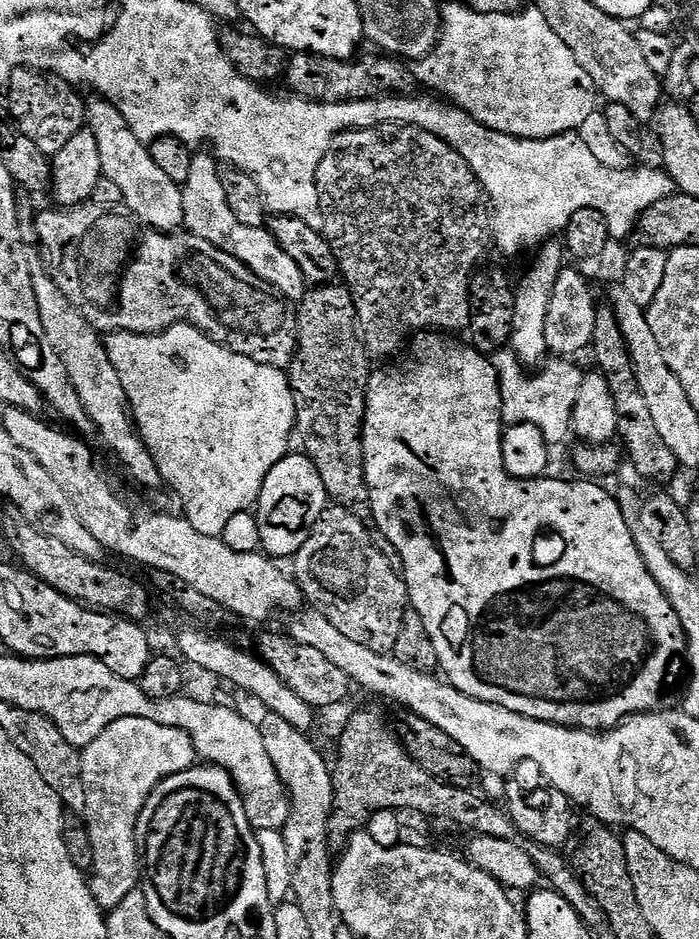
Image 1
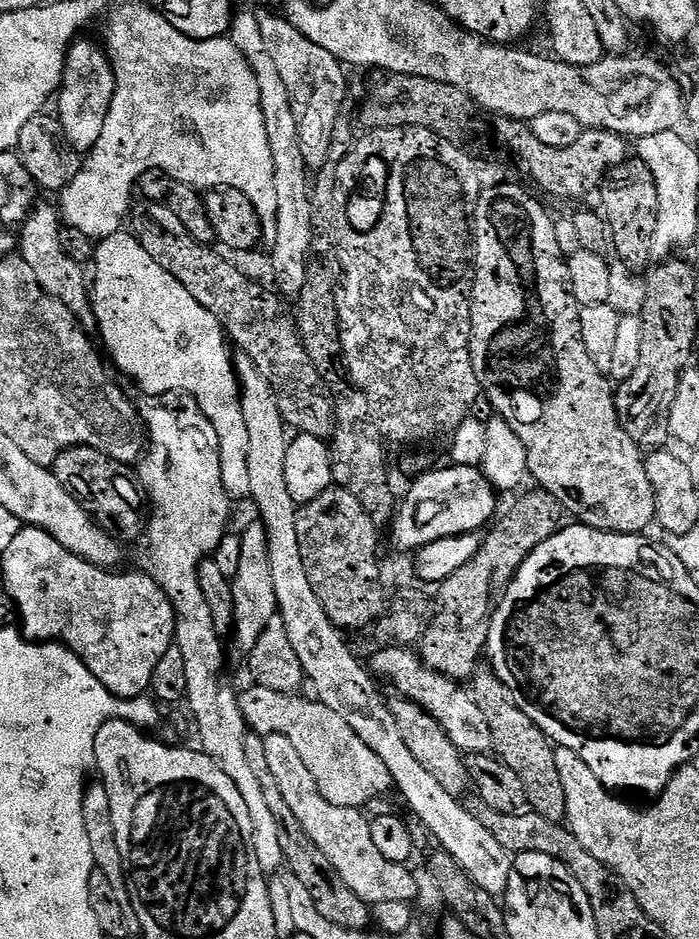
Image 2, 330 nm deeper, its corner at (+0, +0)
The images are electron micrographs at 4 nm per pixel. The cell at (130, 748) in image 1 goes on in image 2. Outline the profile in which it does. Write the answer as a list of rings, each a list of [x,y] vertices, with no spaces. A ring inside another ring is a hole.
[[[253,522],[245,531],[239,533],[241,538],[241,561],[238,572],[231,579],[234,590],[234,641],[236,648],[243,654],[251,653],[258,638],[266,630],[270,620],[278,615],[274,598],[274,578],[270,574],[270,550],[268,549],[268,531],[259,522]]]

